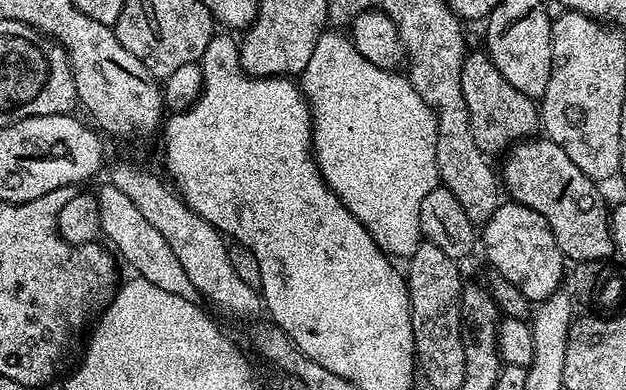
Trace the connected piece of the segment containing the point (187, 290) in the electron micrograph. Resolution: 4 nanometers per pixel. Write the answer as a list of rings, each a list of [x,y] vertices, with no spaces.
[[[105,185],[105,188],[99,191],[99,202],[101,235],[113,242],[112,250],[117,253],[125,251],[126,261],[137,263],[136,274],[140,278],[151,281],[151,285],[165,290],[166,293],[175,293],[175,297],[183,297],[187,301],[197,303],[199,296],[195,285],[191,285],[187,273],[183,273],[183,265],[179,265],[179,260],[176,259],[171,245],[167,245],[167,240],[143,218],[143,213],[139,213],[131,197],[127,197],[120,189],[115,189],[112,185]]]

